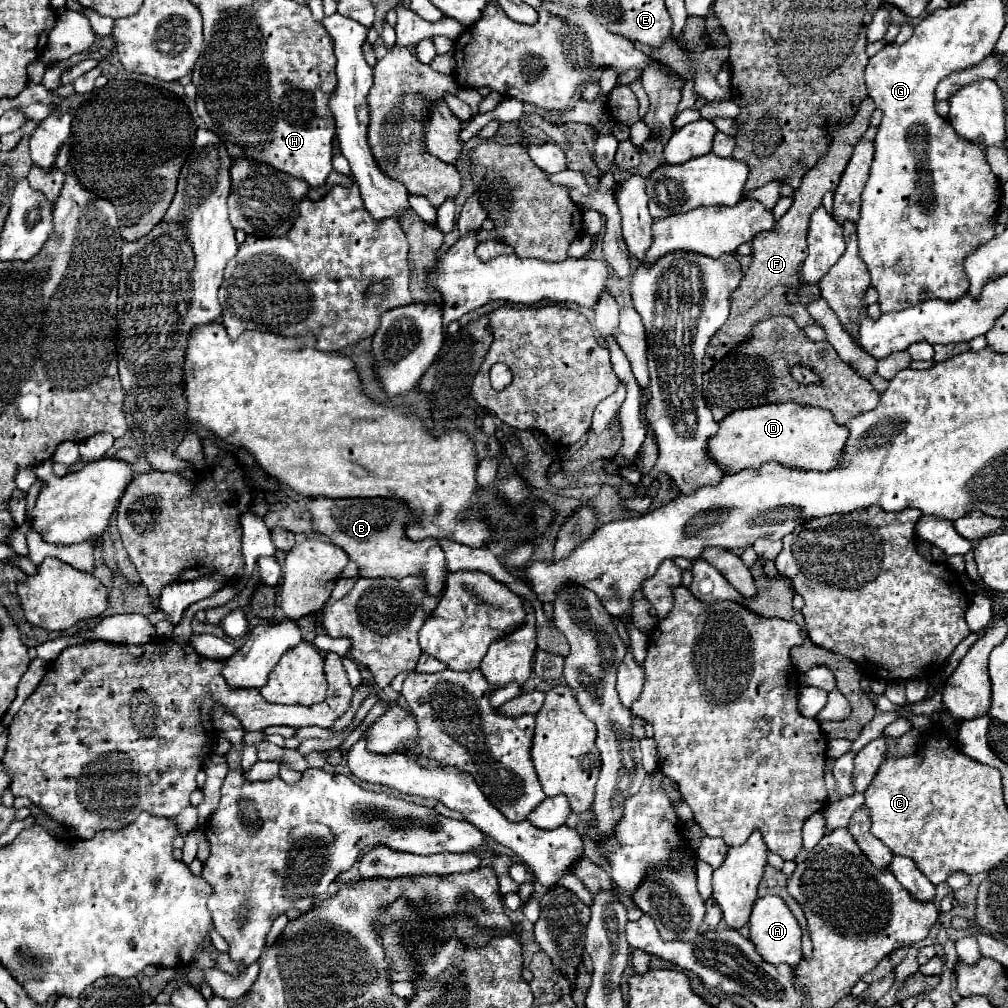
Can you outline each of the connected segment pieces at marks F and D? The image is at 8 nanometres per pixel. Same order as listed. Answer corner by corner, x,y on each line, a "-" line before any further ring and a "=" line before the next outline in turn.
866,96
860,102
860,108
858,108
854,120
844,130
834,130
834,136
828,144
828,152
814,164
814,168
810,168
802,176
800,186
794,190
794,202
788,208
788,212
776,222
774,230
760,232
752,240
752,248
754,248
752,262
750,262
740,286
732,294
732,308
730,308
730,316
728,316
726,324
722,326
722,330
718,330
710,338
710,344
706,348
706,356
704,356
704,370
710,370
734,346
738,346
742,340
746,340
750,336
752,326
760,320
768,320
776,315
785,315
793,318
800,328
804,328
808,322
812,322
813,319
806,306
800,303
788,304
786,294
800,286
798,264
802,264
802,260
808,256
806,254
806,234
808,234
808,226
810,226
810,216
822,204
822,196
826,192
836,190
840,176
852,156
854,144
858,142
858,138
866,132
866,128
870,124
870,114
874,112
874,108
876,108
874,100
870,100
=
786,402
732,412
718,422
718,434
710,436
706,452
724,474
740,472
742,468
760,468
768,462
802,470
830,470
838,466
846,438
848,430
834,424
828,410

